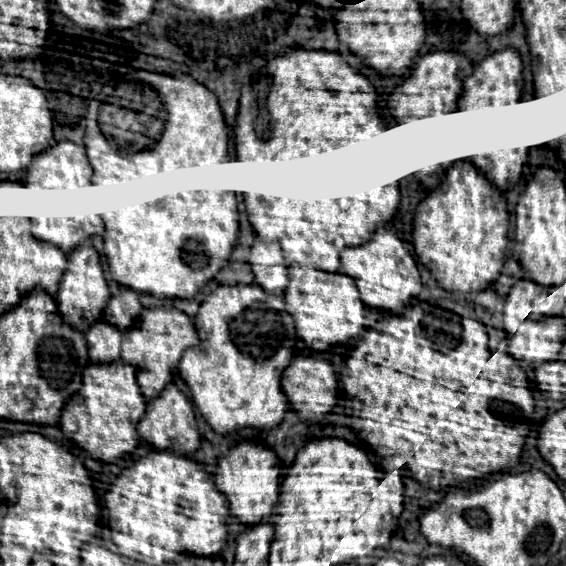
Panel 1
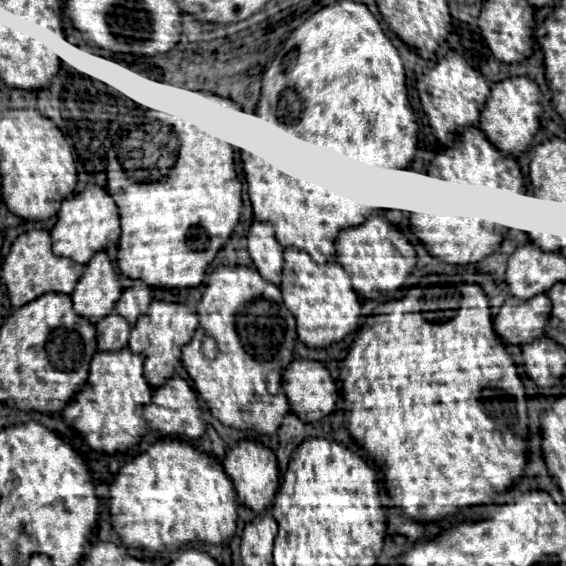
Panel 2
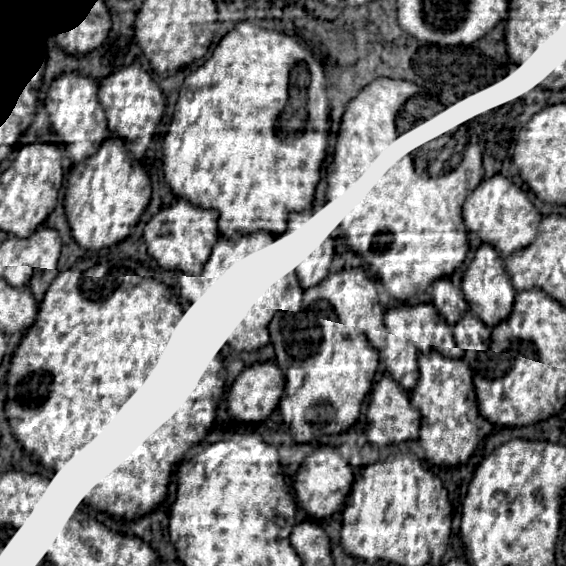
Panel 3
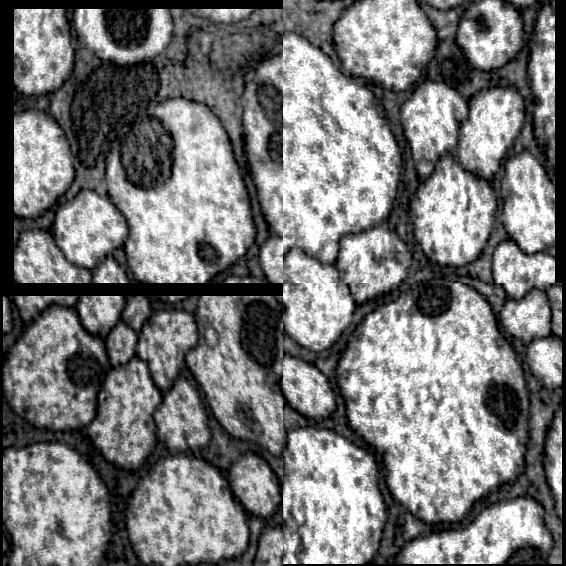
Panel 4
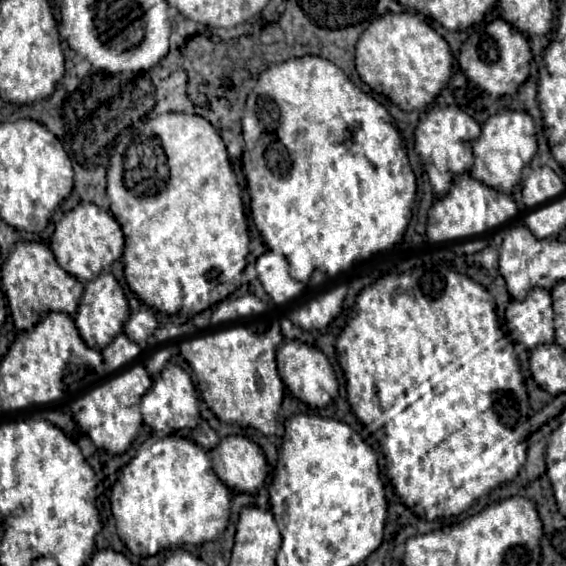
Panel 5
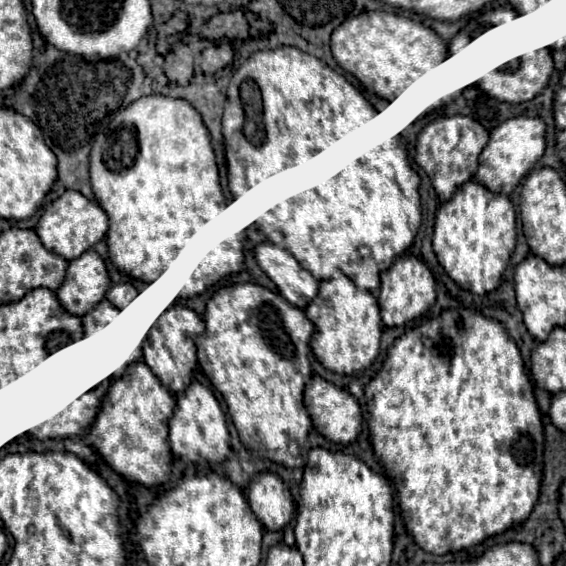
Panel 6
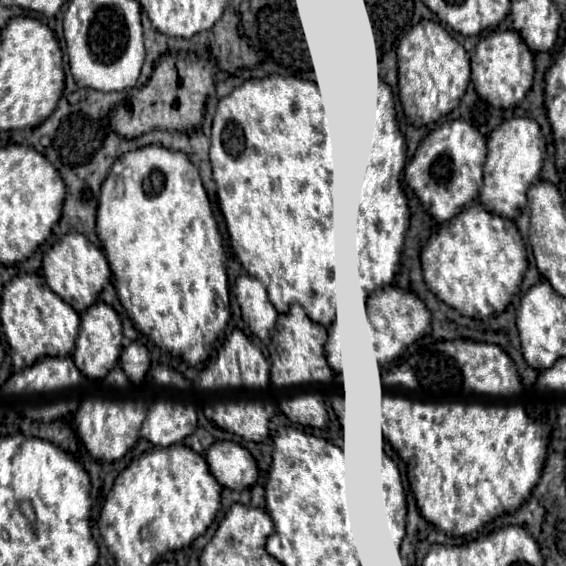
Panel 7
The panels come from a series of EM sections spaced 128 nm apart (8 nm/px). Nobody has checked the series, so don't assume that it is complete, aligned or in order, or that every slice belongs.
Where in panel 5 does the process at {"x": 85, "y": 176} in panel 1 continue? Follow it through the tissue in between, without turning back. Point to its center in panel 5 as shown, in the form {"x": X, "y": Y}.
{"x": 87, "y": 241}

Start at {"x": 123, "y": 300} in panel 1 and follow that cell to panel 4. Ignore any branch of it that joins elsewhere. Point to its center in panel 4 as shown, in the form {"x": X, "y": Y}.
{"x": 138, "y": 310}

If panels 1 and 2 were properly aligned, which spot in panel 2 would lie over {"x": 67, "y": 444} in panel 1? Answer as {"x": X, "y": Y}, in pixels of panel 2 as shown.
{"x": 69, "y": 428}

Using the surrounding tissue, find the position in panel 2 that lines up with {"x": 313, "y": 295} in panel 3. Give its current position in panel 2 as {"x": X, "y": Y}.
{"x": 269, "y": 296}

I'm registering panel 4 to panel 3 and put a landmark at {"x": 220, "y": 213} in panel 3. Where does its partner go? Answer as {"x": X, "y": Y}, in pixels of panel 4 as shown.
{"x": 337, "y": 231}

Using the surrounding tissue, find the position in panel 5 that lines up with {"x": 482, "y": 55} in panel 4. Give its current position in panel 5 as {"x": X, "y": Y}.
{"x": 491, "y": 74}

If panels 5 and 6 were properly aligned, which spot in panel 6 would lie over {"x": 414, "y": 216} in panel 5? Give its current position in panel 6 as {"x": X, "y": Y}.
{"x": 420, "y": 216}

